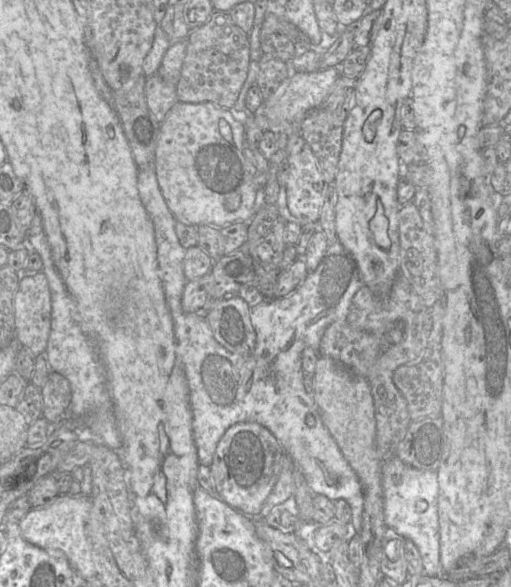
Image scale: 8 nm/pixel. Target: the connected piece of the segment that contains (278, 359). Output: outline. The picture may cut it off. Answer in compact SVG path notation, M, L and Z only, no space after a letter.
M154 163L148 167L139 168L137 187L141 202L154 226L158 275L173 320L176 352L181 360L189 388L193 439L199 465L210 467L218 442L232 425L242 422L258 423L267 428L279 441L314 494L326 496L332 501L343 499L349 503L352 511L350 528L352 533L359 533L362 528L364 505L361 482L323 424L313 395L305 390L302 369L304 349L312 348L317 351L326 328L332 323L346 321L352 299L363 285L354 257L338 240L330 244L316 270L308 273L296 290L283 298L265 299L250 308L251 322L256 332L254 351L247 356L232 353L216 341L204 312L186 313L182 309L181 299L187 283L184 273L184 258L187 249L179 242L175 230L176 219L162 195Z

